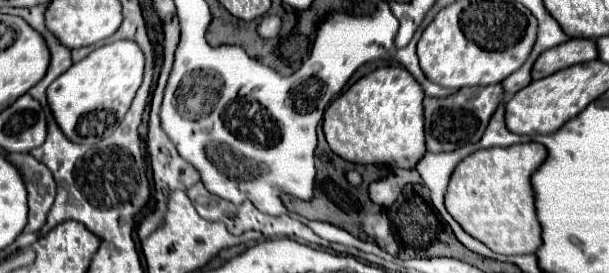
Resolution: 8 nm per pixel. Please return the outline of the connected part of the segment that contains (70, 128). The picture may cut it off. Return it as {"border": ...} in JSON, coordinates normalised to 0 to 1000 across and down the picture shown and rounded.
{"border":[[[189,150],[179,165],[169,165],[156,187],[149,187],[136,223],[120,231],[117,253],[110,253],[110,267],[97,275],[80,319],[77,319],[77,377],[80,399],[97,458],[97,473],[103,480],[103,495],[130,531],[143,531],[143,524],[163,524],[169,509],[169,495],[182,495],[189,480],[189,465],[202,443],[209,399],[215,392],[215,370],[222,355],[222,333],[232,311],[235,289],[235,194],[228,179],[228,165],[222,165],[222,150]]]}

